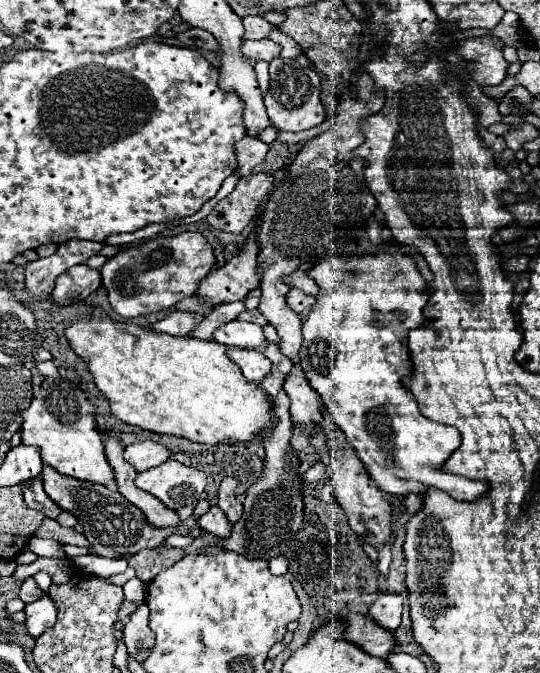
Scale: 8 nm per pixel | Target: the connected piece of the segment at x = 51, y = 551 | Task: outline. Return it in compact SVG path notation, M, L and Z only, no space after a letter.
M29 538L27 548L31 552L35 552L37 556L47 556L47 558L65 558L65 554L61 552L61 544L55 540L43 540L43 538Z

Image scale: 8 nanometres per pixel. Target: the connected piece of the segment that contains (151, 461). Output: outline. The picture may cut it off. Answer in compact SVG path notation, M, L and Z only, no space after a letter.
M145 440L145 442L135 442L135 444L127 446L123 456L137 472L143 472L143 470L149 470L153 466L163 464L171 454L165 446L151 442L151 440Z

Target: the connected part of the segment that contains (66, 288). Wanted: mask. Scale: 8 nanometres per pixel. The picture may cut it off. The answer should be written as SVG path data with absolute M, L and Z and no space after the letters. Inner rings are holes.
M87 264L73 266L69 272L57 276L57 284L51 292L51 302L69 306L75 302L85 300L89 294L93 294L101 286L101 274Z

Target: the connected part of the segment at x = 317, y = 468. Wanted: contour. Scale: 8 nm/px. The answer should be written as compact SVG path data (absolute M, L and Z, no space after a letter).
M317 462L315 466L311 466L305 474L303 474L303 482L305 484L311 484L311 482L317 482L325 476L325 464L323 462Z

